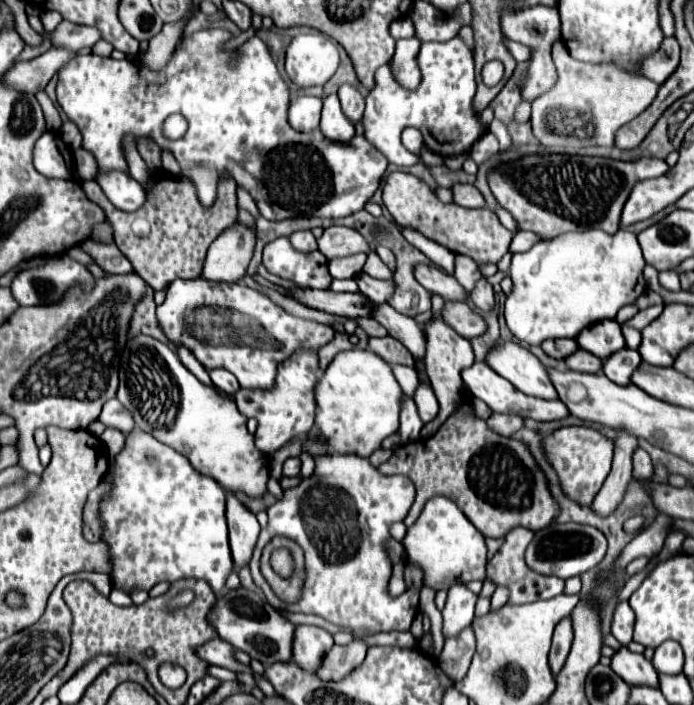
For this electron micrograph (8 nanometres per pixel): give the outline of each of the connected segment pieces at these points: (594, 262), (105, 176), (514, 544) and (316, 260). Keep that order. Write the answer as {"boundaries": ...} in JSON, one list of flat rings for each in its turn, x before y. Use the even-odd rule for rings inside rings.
{"boundaries":[[[602,230,568,232,552,240,538,242,528,252,512,256,510,278,514,288,506,298,506,324,516,338,532,346,540,346,548,338,576,338,582,328,606,318,616,318,616,312,622,306,632,304,646,292,646,282,642,276,644,266,646,262,642,258,636,234,628,230,618,230,616,234,606,234]],[[122,170,98,172,94,180,100,184,106,198,124,212,134,212,142,206,142,200,146,198,144,188]],[[528,528,510,530,510,534,506,534,502,548,488,562,488,568,486,568,488,578,496,584,504,584,510,588,510,600,508,600,510,604,528,604,528,602,536,602,538,598,548,600,548,598,554,598,554,596,564,592,564,580,558,580,556,576,538,576,536,572,530,572,530,568,526,568,524,550,532,538,534,538,534,532]],[[278,238,264,246,264,268,284,280,292,280,308,288,330,288,328,260,318,250,312,254,294,252,288,238]]]}

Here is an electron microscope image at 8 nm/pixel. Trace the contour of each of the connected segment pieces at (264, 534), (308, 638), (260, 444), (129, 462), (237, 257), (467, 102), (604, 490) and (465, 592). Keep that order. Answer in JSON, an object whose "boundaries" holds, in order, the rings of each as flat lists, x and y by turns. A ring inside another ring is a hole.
{"boundaries":[[[328,454,328,456,318,456,315,458,316,470,310,478,304,478,300,486,290,488,284,492,284,498,276,502,274,506,268,508,268,528,260,532,260,538,254,548,254,556,250,560,250,570,254,582,262,588,266,600,274,608,286,608,290,612,302,612,302,614,316,614,322,616,324,620,350,628,352,636,362,640,366,636,378,634,378,632,408,632,414,620,414,614,418,610,418,588,408,588,402,596,390,598,386,586,390,580,392,564,386,554,384,542,390,538,390,524,404,520,406,512,410,510,410,504,414,502,414,484,410,482,408,476,384,476,380,474,366,458,354,456,354,454],[274,536,286,536,294,542,300,544,304,550,306,558,306,580,302,586,302,596,298,602,288,604,282,602,268,582,264,580,260,572,260,556,264,546,274,538]],[[296,626,294,630,294,662,310,672,318,668,322,662,322,656,334,646,332,634,328,634,324,628,318,626]],[[296,350,290,360,286,358,284,362,278,364,278,374,274,388,268,390,246,390,240,388,236,392,236,404,238,410,248,418,258,420,258,430,254,434,256,438,256,448,264,454,274,454,278,448,282,448,288,440,294,436,304,436,306,432,312,430,314,426,314,386,318,382,318,352,316,350]],[[134,428,126,436,122,452,110,466,112,486,100,500,102,540,108,544,112,562,112,586,132,594,132,590,150,590,158,582,176,582,182,578,202,578,216,596,222,596,226,578,232,572,232,556,228,548,226,526,226,490,212,478,194,472,192,464,170,446,154,440,154,436]],[[242,222,232,224,212,242,208,256,206,256,202,276,208,280,214,280,214,282,238,282,246,274,246,268,254,254,254,246,256,246,256,228,248,228]],[[460,36,450,42,426,42,418,54,418,66,422,72,422,82,418,90,410,92,394,82,394,76,388,66,376,70,376,84,366,96,366,110,362,116,364,138,380,150,390,164,396,166,414,166,418,156,408,152,400,140,400,134,406,126,414,126,424,134,424,144,442,156,452,156,466,152,482,134,484,126,478,120,478,114,472,110,472,98,476,94,474,82,474,60,470,48]],[[618,432,614,442,616,442,616,452,612,470,606,482,602,484,600,492,596,494,594,502,590,504,592,512,596,512,598,516,612,514,620,506,626,488,632,482,632,452,638,446,638,440,626,432]],[[454,584,448,590,448,600,446,600,446,606,442,610,444,638,454,638,464,628,468,628,472,624,476,600,478,600,478,596,472,594,464,584]]]}

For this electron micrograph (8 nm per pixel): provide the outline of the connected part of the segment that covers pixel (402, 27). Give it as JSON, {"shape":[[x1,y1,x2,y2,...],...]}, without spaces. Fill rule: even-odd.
{"shape":[[406,16,406,18,400,18,400,20,394,20,390,24,390,36,394,36,394,40,400,40,400,38,412,38,414,36,414,26,412,26,412,20]]}

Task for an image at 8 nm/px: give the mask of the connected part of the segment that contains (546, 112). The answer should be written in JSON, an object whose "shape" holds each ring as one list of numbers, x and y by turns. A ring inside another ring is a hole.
{"shape":[[562,42,552,48,552,58,558,70,558,84,532,102,532,132,544,146,614,146,614,132,622,124,636,118,654,100,658,92,658,84,654,84,652,80,622,72,614,64,586,64,574,60]]}

